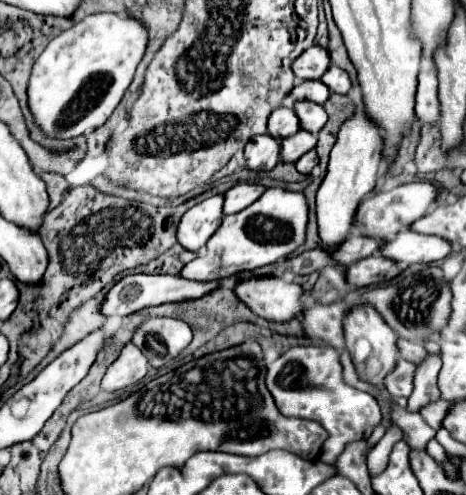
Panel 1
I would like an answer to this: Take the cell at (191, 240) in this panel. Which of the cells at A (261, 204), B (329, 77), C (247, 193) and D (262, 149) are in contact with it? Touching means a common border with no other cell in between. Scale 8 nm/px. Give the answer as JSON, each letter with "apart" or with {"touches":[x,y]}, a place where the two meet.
{"A":{"touches":[215,231]},"B":"apart","C":{"touches":[222,206]},"D":"apart"}

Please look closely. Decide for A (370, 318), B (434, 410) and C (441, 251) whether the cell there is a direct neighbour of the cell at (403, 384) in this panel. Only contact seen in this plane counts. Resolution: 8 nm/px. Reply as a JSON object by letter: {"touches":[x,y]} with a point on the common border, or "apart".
{"A":{"touches":[391,371]},"B":"apart","C":"apart"}

